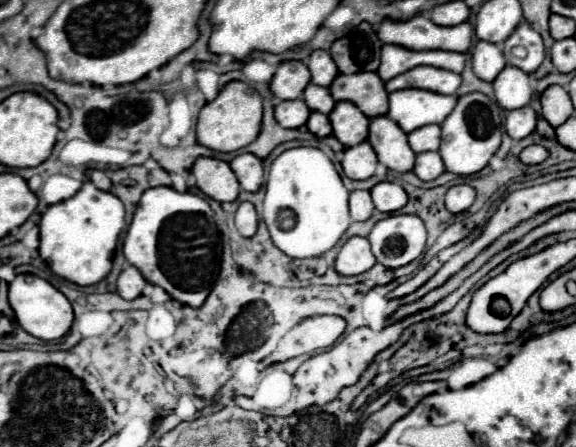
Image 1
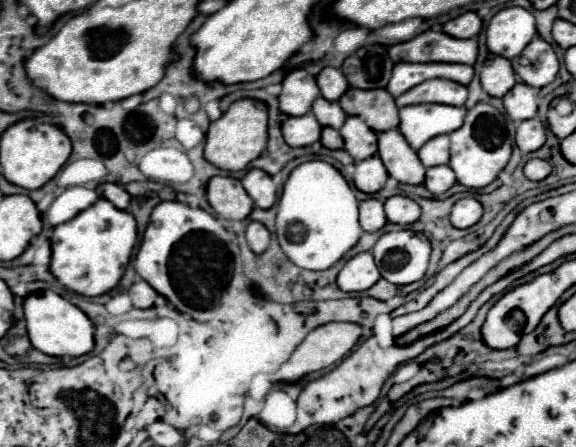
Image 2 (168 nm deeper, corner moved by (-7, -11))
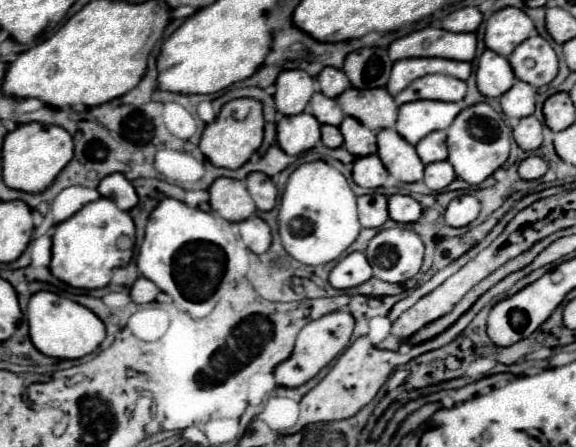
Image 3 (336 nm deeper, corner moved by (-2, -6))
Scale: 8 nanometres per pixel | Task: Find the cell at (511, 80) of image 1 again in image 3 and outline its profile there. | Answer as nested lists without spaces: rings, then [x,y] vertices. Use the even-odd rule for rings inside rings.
[[[515,82],[501,96],[501,108],[509,118],[525,118],[535,112],[535,88],[527,82]]]

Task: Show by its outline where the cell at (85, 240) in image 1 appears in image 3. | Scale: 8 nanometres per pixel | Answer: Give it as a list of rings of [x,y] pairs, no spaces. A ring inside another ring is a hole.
[[[99,198],[95,202],[85,204],[69,220],[57,224],[51,240],[53,256],[49,268],[53,276],[57,276],[72,288],[90,291],[93,288],[105,288],[111,280],[113,270],[129,264],[133,256],[135,224],[129,212],[119,210],[109,198]],[[123,238],[131,240],[131,248],[119,246]]]

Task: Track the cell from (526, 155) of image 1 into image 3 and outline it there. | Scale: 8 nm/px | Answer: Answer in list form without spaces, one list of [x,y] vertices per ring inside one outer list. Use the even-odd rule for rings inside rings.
[[[529,156],[519,164],[519,176],[523,180],[537,180],[547,172],[547,164],[539,156]]]

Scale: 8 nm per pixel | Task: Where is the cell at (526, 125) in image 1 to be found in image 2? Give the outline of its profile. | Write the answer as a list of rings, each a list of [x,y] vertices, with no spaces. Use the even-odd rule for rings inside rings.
[[[538,117],[522,121],[516,131],[516,145],[520,147],[522,153],[540,149],[544,145],[544,139],[546,139],[546,127]]]

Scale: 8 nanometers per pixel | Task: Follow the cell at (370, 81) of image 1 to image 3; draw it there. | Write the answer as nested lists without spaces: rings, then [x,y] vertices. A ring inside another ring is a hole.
[[[349,82],[347,90],[337,96],[337,102],[347,116],[363,122],[363,126],[371,130],[395,130],[395,122],[399,120],[399,106],[393,96],[387,94],[387,86],[359,90]]]

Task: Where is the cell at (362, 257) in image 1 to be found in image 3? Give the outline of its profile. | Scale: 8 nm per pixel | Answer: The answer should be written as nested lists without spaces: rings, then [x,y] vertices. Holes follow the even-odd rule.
[[[351,252],[329,274],[329,284],[339,290],[355,288],[371,278],[371,266],[363,252]]]

